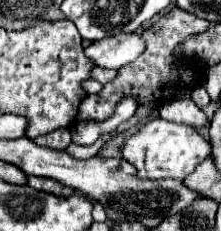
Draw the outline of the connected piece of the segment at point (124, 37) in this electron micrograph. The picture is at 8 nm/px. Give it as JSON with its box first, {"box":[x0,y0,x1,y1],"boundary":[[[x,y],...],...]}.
{"box":[84,33,146,69],"boundary":[[[118,33],[118,35],[110,35],[106,39],[94,41],[84,51],[90,59],[96,61],[98,67],[120,69],[120,67],[136,61],[144,49],[146,49],[146,45],[140,35]]]}

